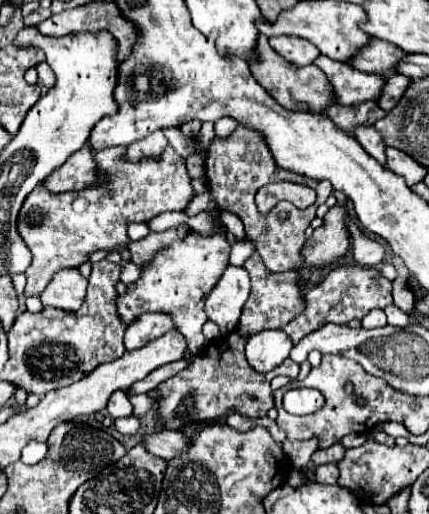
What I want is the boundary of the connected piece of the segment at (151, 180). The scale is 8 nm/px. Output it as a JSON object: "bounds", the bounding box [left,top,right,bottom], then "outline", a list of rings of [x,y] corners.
{"bounds":[19,145,193,297],"outline":[[[169,145],[159,157],[147,157],[137,163],[129,163],[123,159],[125,147],[109,147],[105,151],[99,151],[97,163],[101,173],[107,171],[109,181],[101,187],[91,187],[83,191],[71,191],[71,193],[49,193],[45,185],[37,185],[31,195],[25,199],[21,211],[19,211],[19,235],[27,243],[29,251],[33,253],[33,263],[25,271],[27,275],[27,287],[25,287],[25,297],[31,295],[41,295],[43,289],[49,285],[53,275],[61,269],[69,267],[79,267],[81,263],[89,261],[89,255],[95,251],[113,251],[119,247],[127,247],[129,237],[127,237],[127,225],[133,221],[149,221],[159,213],[165,211],[183,211],[193,195],[193,187],[189,181],[189,173],[185,169],[185,159],[179,157]]]}

